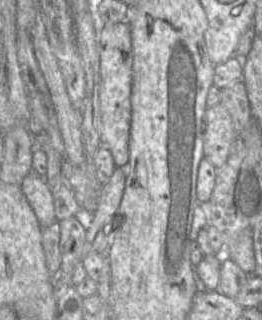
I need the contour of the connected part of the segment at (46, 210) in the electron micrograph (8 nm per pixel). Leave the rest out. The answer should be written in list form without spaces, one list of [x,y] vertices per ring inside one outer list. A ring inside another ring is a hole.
[[[31,169],[20,186],[42,229],[57,222],[51,189],[41,176]]]

